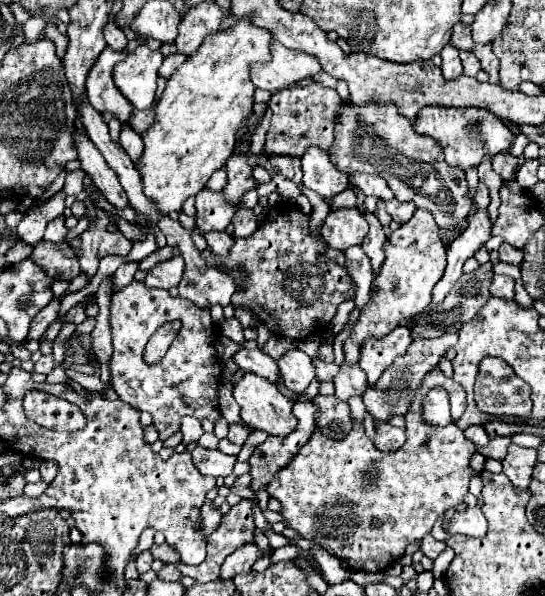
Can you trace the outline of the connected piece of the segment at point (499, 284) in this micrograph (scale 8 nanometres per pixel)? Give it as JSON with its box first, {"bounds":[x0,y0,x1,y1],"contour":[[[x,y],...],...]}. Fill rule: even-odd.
{"bounds":[489,276,515,300],"contour":[[[495,276],[489,292],[491,292],[491,296],[495,296],[495,298],[513,300],[513,296],[515,296],[515,280],[509,278],[509,276]]]}

